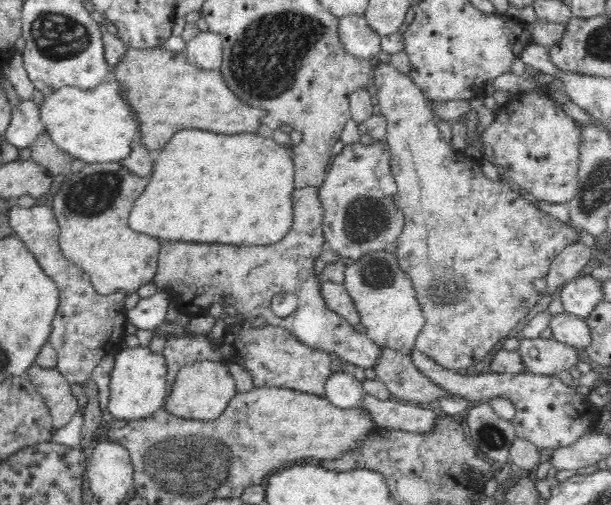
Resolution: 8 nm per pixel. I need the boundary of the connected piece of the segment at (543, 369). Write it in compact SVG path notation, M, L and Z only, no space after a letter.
M542 337L524 339L517 353L524 370L539 375L557 375L562 370L575 368L579 360L586 359L582 350L553 338Z

